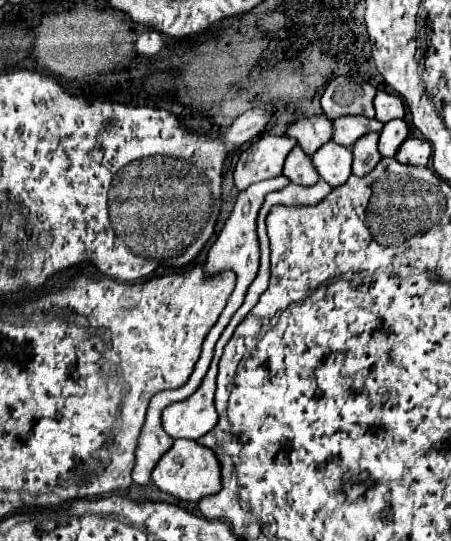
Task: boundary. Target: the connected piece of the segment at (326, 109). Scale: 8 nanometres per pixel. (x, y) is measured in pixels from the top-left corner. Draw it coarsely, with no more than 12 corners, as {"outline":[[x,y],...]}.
{"outline":[[337,77],[321,97],[331,121],[373,119],[377,89],[363,79]]}

